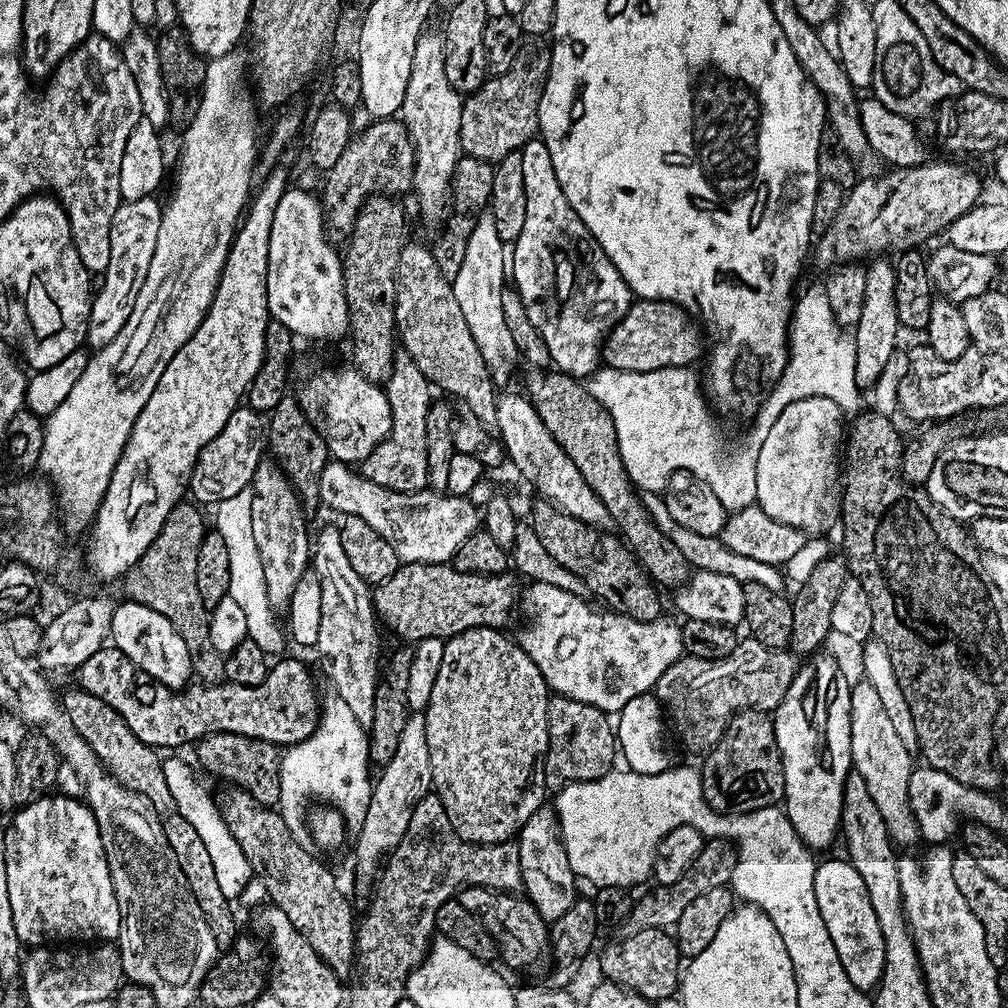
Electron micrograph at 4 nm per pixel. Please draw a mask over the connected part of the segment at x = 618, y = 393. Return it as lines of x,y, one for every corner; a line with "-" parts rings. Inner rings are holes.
820,286
808,289
801,300
799,297
790,326
790,355
784,374
763,397
755,413
756,425
749,430
748,437
737,448
731,448
724,441
715,418
708,413
710,404
702,391
701,377
699,380
692,371
691,367
686,367
663,368
649,372
623,372
604,366
587,377
588,393
610,414
624,469
641,493
663,493
668,487
668,480
675,472
688,472
697,480
706,482
706,486
710,486
710,490
718,494
718,502
722,502
724,508
735,512
751,508
756,504
756,463
760,447
762,442
766,442
766,434
770,434
770,426
778,422
778,414
782,414
782,410
786,410
790,402
798,402
811,396
825,396
830,398
830,402
838,402
838,406
845,414
855,413
861,407
859,404
862,392
856,387
856,341
851,335
845,334
837,324
834,310
830,306
830,298

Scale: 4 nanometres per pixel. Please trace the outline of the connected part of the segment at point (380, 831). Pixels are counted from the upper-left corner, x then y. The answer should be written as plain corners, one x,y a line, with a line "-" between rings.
409,715
406,727
398,738
394,758
379,769
372,786
370,806
366,806
366,818
361,822
356,836
356,888
367,893
381,874
382,865
395,847
402,841
410,818
419,800
433,791
430,770
430,746
426,746
426,722
423,715

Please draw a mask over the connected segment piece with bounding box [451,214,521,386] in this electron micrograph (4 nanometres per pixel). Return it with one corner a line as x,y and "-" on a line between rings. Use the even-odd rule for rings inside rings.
490,214
477,215
474,223
476,225
466,232
462,266
458,266
458,274
451,280
452,289
458,306
462,306
466,326
470,326
470,334
474,334
474,342
478,342
478,354
482,354
482,362
486,362
493,384
503,386
511,378
516,360
518,364
521,359
520,351
514,346
514,334
510,334
510,329
506,327
506,314
502,314
506,244
498,238
498,230

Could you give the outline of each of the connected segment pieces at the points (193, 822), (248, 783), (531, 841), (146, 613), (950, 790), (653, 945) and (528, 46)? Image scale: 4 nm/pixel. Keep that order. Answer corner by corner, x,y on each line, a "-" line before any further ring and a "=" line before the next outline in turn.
167,760
163,761
164,773
166,774
166,786
170,786
170,794
174,797
174,802
178,802
178,810
182,814
182,818
186,818
186,822
190,822
190,826
194,826
194,830
198,830
198,835
202,837
202,842
206,842
206,851
210,854
210,862
214,862
214,878
218,878
218,886
222,890
222,894
226,894
230,898
236,898
244,892
244,887
248,884
248,879
253,879
252,863
246,858
246,854
242,852
242,846
238,846
238,842
234,838
234,834
228,829
228,823
224,820
224,814
219,803
212,801
212,796
206,789
200,785
198,777
192,773
192,768
184,760
=
218,734
207,736
205,740
195,745
194,751
200,759
200,764
212,776
232,784
233,789
250,794
254,802
258,802
263,808
272,808
280,802
280,758
281,749
275,744
259,740
258,738
246,738
238,734
=
548,806
539,808
538,811
528,819
526,826
520,828
518,843
520,845
522,882
524,883
522,889
523,895
532,902
533,906
537,908
538,914
547,922
562,918
562,914
566,914
566,910
570,910
570,906
574,906
574,902
578,899
578,892
576,892
578,877
576,873
573,872
570,862
566,858
564,844
560,841
555,811
=
129,600
122,602
115,607
112,616
110,636
115,647
123,650
130,658
130,662
134,662
139,668
146,670
146,674
150,674
150,678
162,682
168,688
177,690
187,688
193,679
190,654
177,631
158,611
150,610
144,604
=
927,766
913,767
908,789
910,810
920,827
920,840
929,845
944,844
951,836
955,837
965,818
991,826
999,826
1004,820
1004,812
995,795
968,788
962,782
954,782
954,778
950,778
950,774
942,774
942,770
=
643,929
633,936
617,938
600,956
603,979
630,988
643,1000
671,1000
682,983
682,957
675,939
665,929
=
526,38
518,50
518,58
514,58
514,66
510,66
506,74
485,79
483,86
464,100
462,130
460,131
460,151
463,155
497,162
511,151
523,148
526,142
537,139
540,130
538,102
542,98
542,90
548,77
551,61
552,49
547,39

